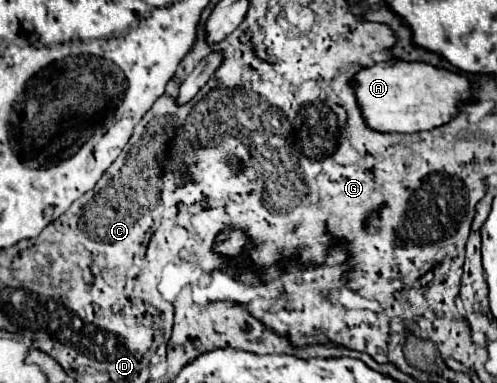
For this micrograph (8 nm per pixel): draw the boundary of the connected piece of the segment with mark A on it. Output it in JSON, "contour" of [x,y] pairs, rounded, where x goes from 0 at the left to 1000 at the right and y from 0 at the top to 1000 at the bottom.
{"contour":[[[781,154],[724,180],[704,211],[736,332],[769,347],[837,347],[885,332],[901,321],[926,290],[926,269],[946,253],[946,217],[938,201],[877,180],[861,164]]]}

